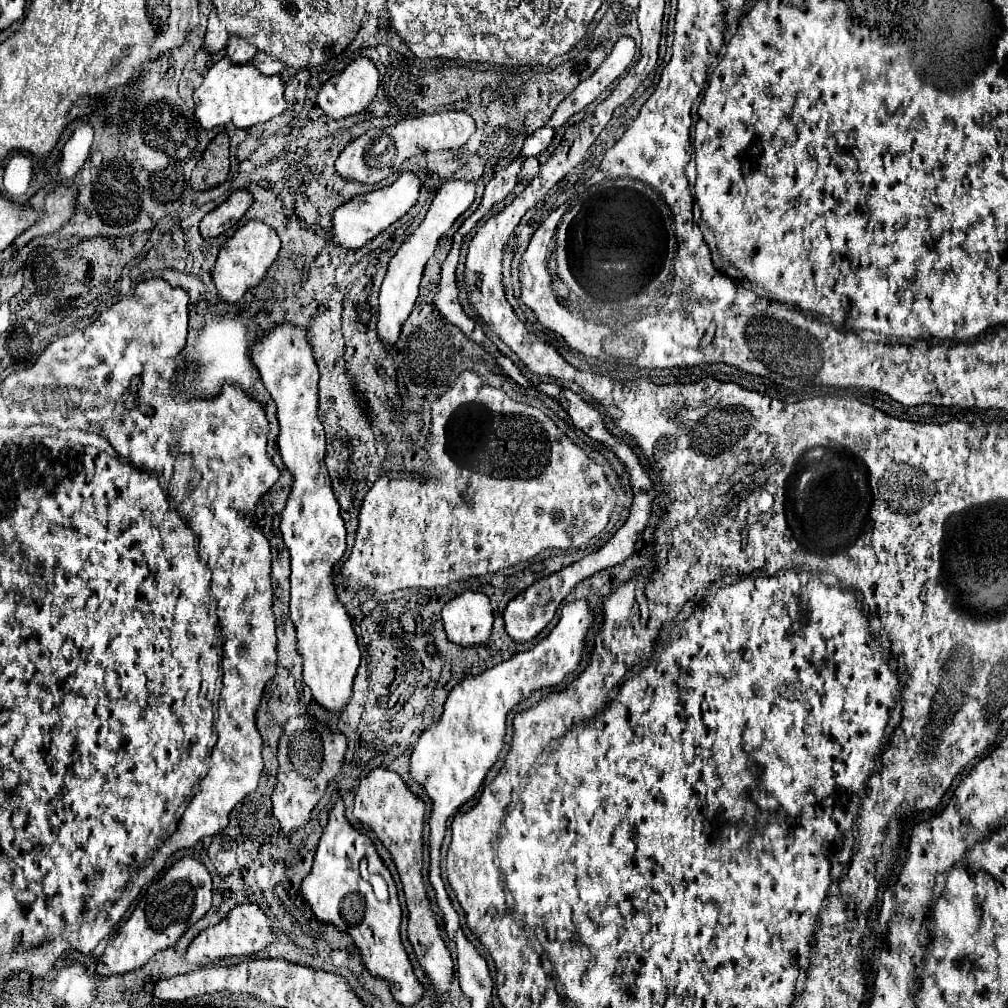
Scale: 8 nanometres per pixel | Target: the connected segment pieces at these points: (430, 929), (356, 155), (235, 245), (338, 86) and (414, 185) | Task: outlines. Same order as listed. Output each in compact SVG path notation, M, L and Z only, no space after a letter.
M373 769L365 779L361 779L357 793L355 793L355 807L353 807L353 815L357 817L357 821L365 827L369 827L375 837L385 845L385 849L389 851L391 859L397 865L401 883L403 883L403 893L405 893L405 903L407 903L407 911L409 911L409 925L407 925L407 937L413 945L415 957L423 969L423 973L427 975L427 979L431 981L435 995L437 995L437 1003L445 1005L451 993L451 979L454 974L454 963L449 957L449 949L445 947L439 929L437 929L437 921L435 915L429 907L427 895L425 895L425 887L423 887L423 877L421 877L421 869L423 869L423 815L425 815L425 803L421 799L417 799L407 785L403 783L403 779L387 769Z
M453 111L453 115L421 115L415 119L405 119L395 127L389 127L389 131L371 129L369 133L351 141L335 161L335 169L339 177L347 181L375 185L397 173L405 159L427 151L441 151L441 149L457 151L469 141L473 133L475 133L475 121L463 111Z
M247 221L243 227L239 227L235 235L225 241L225 245L217 255L213 281L219 297L227 303L237 303L251 287L259 285L271 263L277 259L277 253L279 253L279 237L269 225L261 221Z
M359 57L359 59L355 59L351 65L347 65L343 73L333 75L333 77L321 87L321 91L319 91L319 95L317 95L317 103L319 103L321 111L323 111L329 119L351 117L351 115L363 113L363 111L373 103L377 85L379 85L377 67L373 65L371 59Z
M403 173L391 187L355 197L347 205L341 205L333 213L333 239L345 247L363 247L371 239L375 239L379 233L387 231L399 217L403 217L419 199L419 177L413 173Z

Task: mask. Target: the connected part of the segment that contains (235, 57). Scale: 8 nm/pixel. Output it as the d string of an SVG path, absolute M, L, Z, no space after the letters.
M231 37L227 43L227 49L225 49L225 57L235 65L249 63L255 57L255 53L257 51L253 51L253 47L249 43L241 41L239 37Z

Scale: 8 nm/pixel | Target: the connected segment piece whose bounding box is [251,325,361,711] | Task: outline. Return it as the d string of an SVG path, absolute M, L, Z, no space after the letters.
M279 325L259 343L253 345L251 357L255 367L261 373L261 379L277 403L277 419L279 419L279 451L285 467L293 477L291 495L287 499L285 511L281 515L281 533L283 541L291 553L291 621L297 627L297 649L303 657L303 679L313 691L313 699L329 711L343 711L351 697L351 685L359 667L359 645L357 635L351 627L351 619L337 597L337 587L333 581L333 567L345 555L345 525L339 515L339 503L333 497L331 479L325 467L325 433L323 425L317 417L317 381L319 369L313 361L311 345L307 343L305 331L293 325Z

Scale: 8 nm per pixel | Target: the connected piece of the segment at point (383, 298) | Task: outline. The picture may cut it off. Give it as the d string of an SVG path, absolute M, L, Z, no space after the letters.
M447 181L447 183L443 183L443 187L435 195L423 223L419 225L419 229L391 257L389 269L387 269L387 275L383 279L381 293L379 293L379 315L377 315L377 335L379 335L385 349L391 349L399 341L401 325L407 321L407 317L415 305L419 281L421 281L423 267L425 267L427 259L433 255L439 239L451 229L455 219L471 207L473 201L475 201L475 183L471 183L471 181Z

